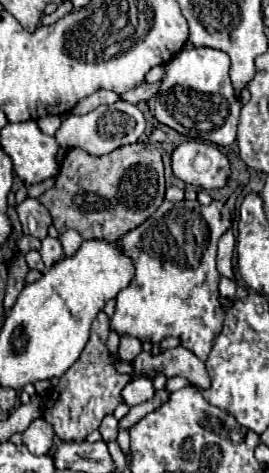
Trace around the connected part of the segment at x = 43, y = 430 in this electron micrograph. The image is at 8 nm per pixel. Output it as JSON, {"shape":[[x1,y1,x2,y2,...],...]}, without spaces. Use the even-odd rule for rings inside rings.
{"shape":[[38,417,22,433,22,441,34,455,46,455,50,453,52,443,54,443,54,429,48,421,44,421,44,417]]}

